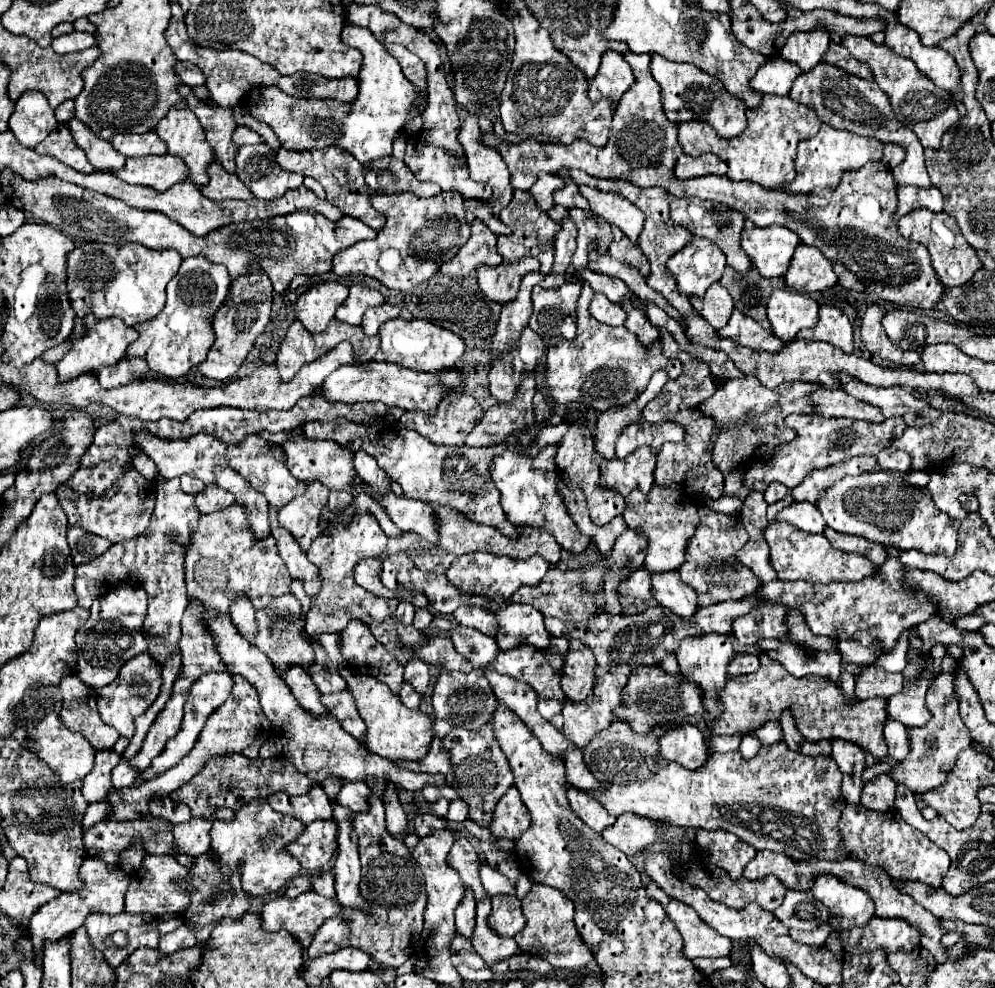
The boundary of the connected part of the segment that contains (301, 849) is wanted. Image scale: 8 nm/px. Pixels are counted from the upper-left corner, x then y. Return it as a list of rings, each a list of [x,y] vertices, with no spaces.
[[[332,820],[312,822],[286,846],[286,850],[308,872],[320,872],[336,852],[336,824]]]

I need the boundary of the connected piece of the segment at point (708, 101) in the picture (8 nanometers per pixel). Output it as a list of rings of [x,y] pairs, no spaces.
[[[650,54],[650,70],[654,80],[662,88],[662,104],[664,112],[672,122],[688,122],[688,120],[702,120],[714,126],[714,130],[724,138],[734,138],[742,134],[746,128],[746,112],[744,102],[732,94],[728,94],[722,86],[722,82],[710,74],[706,74],[700,68],[694,68],[694,64],[680,64],[670,62],[658,54]]]

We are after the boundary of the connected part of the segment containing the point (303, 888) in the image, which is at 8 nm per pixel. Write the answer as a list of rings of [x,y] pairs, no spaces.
[[[300,874],[298,878],[292,878],[284,894],[288,898],[296,898],[298,894],[304,894],[304,892],[310,892],[310,874]]]

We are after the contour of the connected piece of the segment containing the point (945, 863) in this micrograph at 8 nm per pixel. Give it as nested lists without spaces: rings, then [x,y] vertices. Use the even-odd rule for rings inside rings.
[[[862,804],[846,806],[838,828],[842,832],[842,850],[846,848],[850,858],[882,868],[896,882],[922,882],[932,890],[942,886],[942,878],[950,868],[950,856],[934,846],[922,832],[908,826],[896,810],[876,812],[866,810]]]

